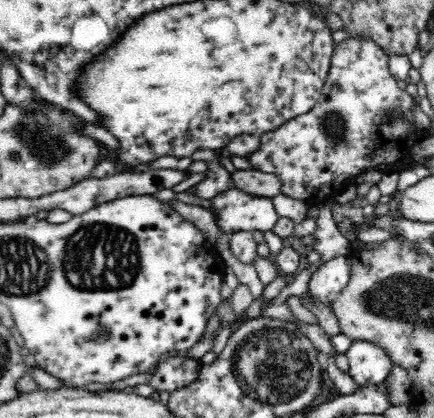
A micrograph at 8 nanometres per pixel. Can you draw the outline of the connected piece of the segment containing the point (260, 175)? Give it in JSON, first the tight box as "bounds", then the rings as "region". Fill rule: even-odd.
{"bounds":[232,170,282,198],"region":[[[237,170],[232,174],[234,188],[253,196],[273,198],[282,193],[281,179],[260,170]]]}

